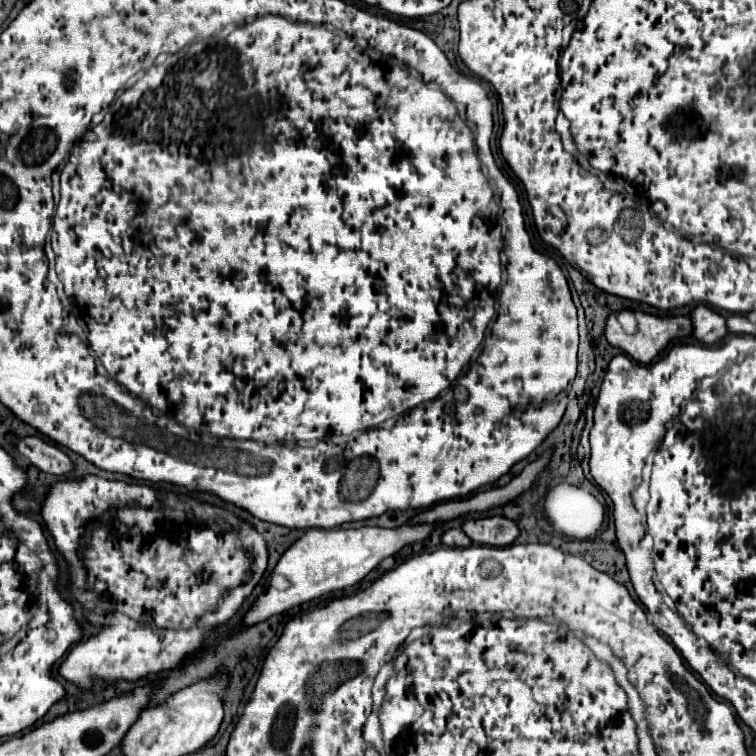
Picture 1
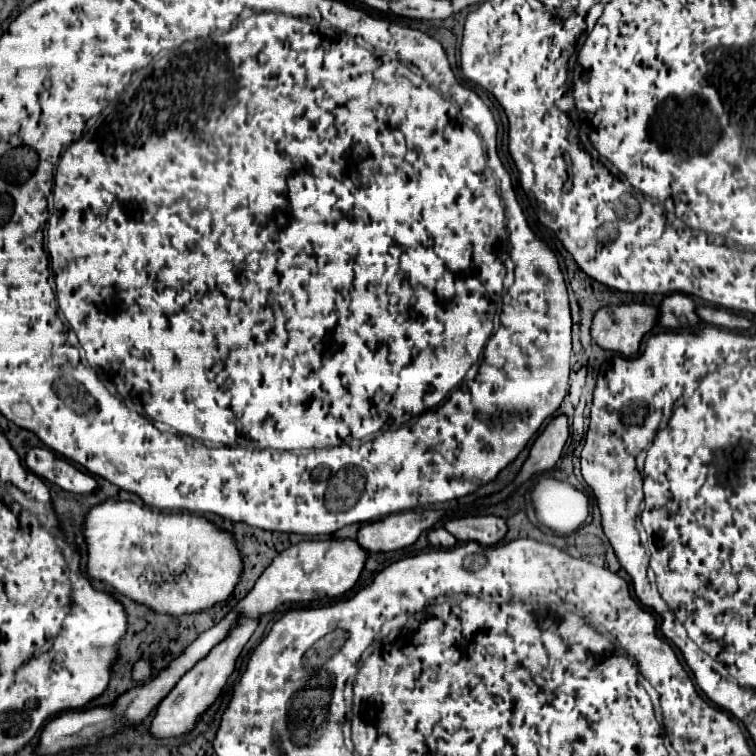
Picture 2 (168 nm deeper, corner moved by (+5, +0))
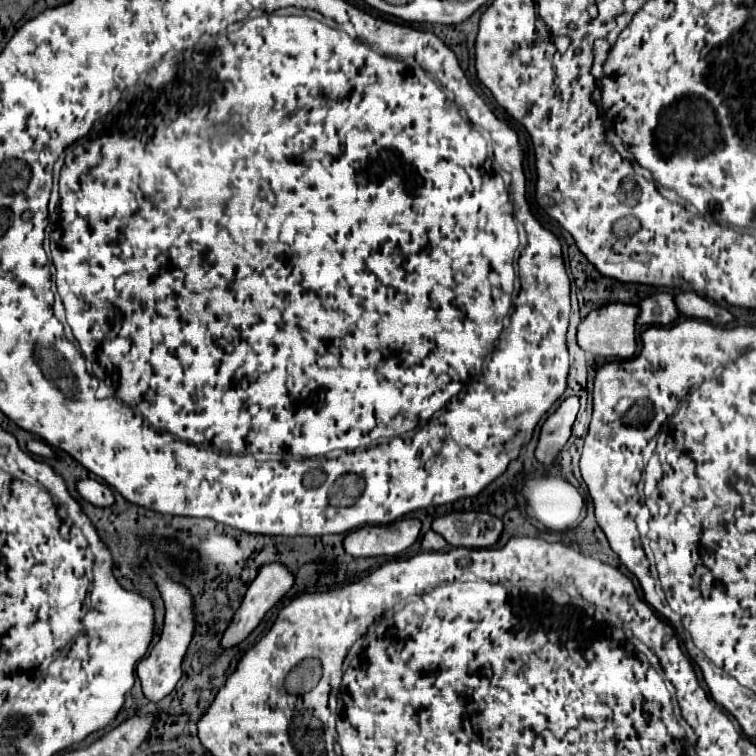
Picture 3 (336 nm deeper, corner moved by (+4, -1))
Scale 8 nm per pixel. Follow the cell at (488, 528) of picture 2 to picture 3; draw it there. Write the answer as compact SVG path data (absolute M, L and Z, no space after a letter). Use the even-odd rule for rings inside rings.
M454 511L432 521L432 529L440 533L452 547L488 549L500 533L502 521L482 511Z

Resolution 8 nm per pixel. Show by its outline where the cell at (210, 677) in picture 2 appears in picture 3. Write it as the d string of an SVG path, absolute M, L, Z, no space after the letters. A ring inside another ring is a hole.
M268 563L260 569L258 577L246 591L246 597L236 611L234 621L222 637L224 647L232 647L248 637L260 623L264 613L294 585L294 573L282 563Z

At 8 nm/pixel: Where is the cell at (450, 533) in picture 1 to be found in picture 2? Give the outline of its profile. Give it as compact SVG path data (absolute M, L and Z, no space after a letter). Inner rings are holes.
M435 528L435 530L431 530L427 538L429 538L429 544L431 544L433 548L453 548L453 546L457 546L457 538L451 536L445 528Z

